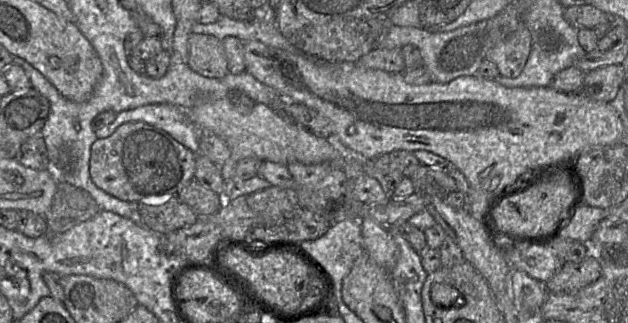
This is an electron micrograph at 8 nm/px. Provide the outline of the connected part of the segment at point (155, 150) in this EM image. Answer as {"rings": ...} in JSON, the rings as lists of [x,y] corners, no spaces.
{"rings":[[[128,122],[119,126],[111,136],[97,139],[92,144],[90,176],[98,188],[118,199],[138,204],[159,205],[176,197],[194,179],[197,154],[158,127],[145,122]]]}

